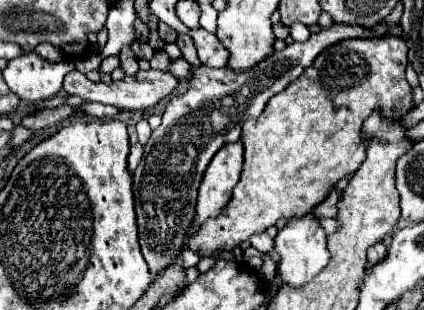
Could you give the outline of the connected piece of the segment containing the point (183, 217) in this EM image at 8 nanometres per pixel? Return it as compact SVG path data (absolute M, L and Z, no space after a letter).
M334 24L328 30L312 34L306 42L288 44L282 52L274 52L248 72L230 72L226 68L216 70L208 66L194 68L188 90L168 102L162 114L162 124L152 132L142 162L132 174L140 246L152 274L158 274L168 264L178 260L196 214L194 206L202 174L212 156L226 142L236 142L240 138L242 124L248 118L258 118L266 102L276 92L282 92L290 82L294 82L304 72L304 68L310 66L314 58L328 46L344 38L378 38L386 34L388 32L378 34L358 26Z

